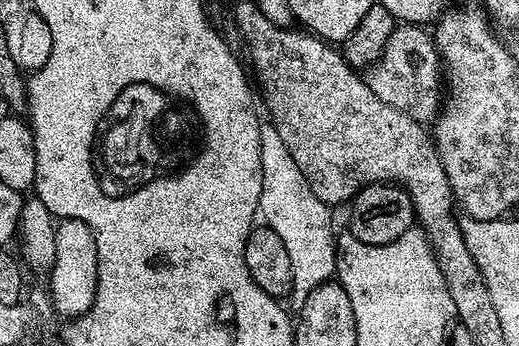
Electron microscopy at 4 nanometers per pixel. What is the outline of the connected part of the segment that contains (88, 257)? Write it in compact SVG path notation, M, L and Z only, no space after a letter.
M63 219L56 227L55 242L55 262L48 269L49 301L58 316L60 314L65 318L77 318L92 307L98 289L98 255L94 229L79 220Z

